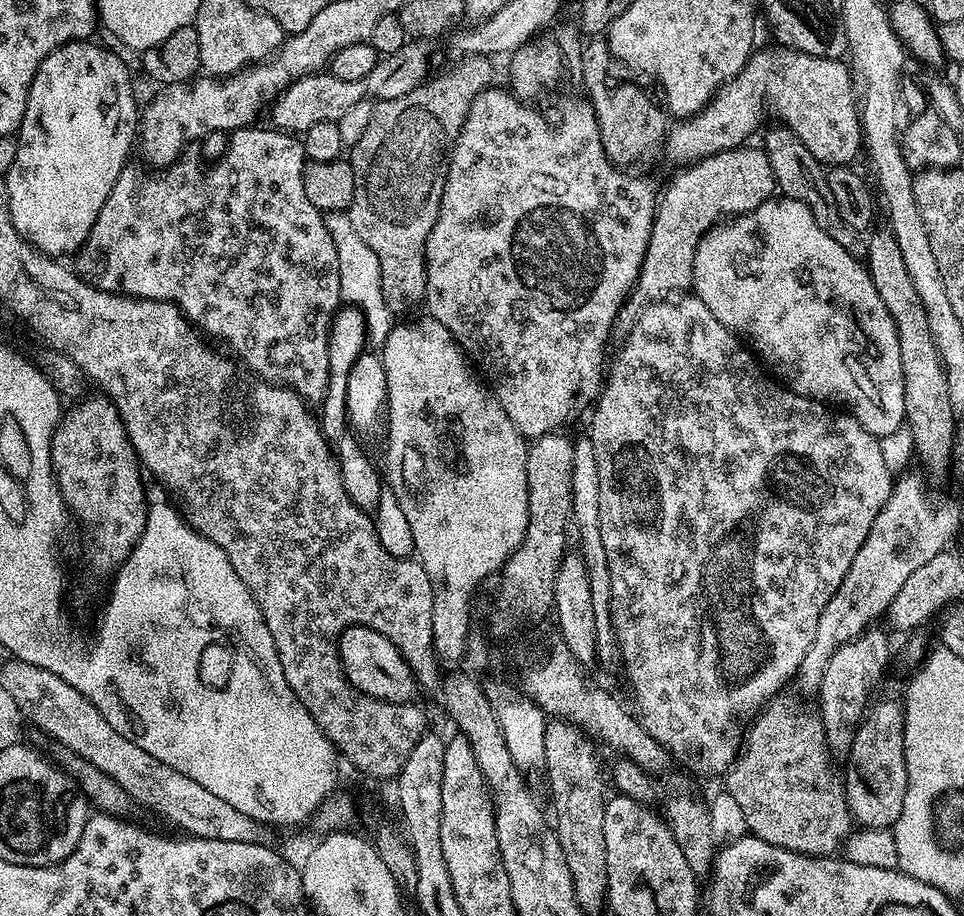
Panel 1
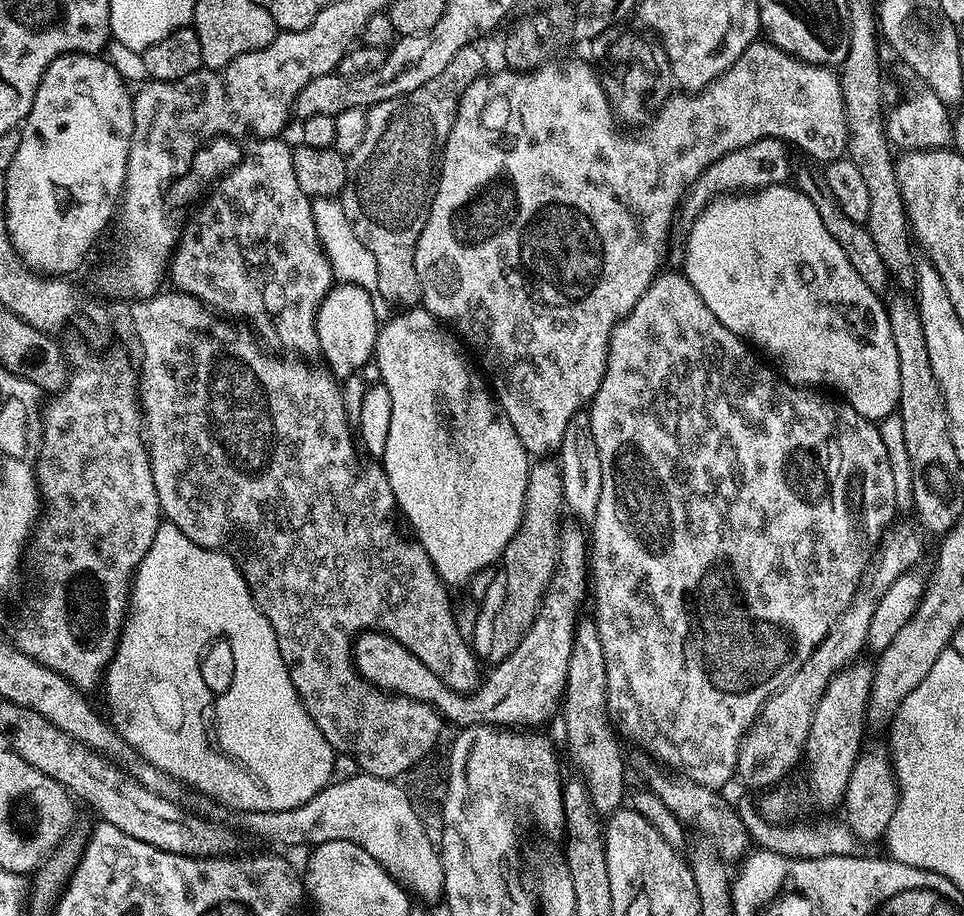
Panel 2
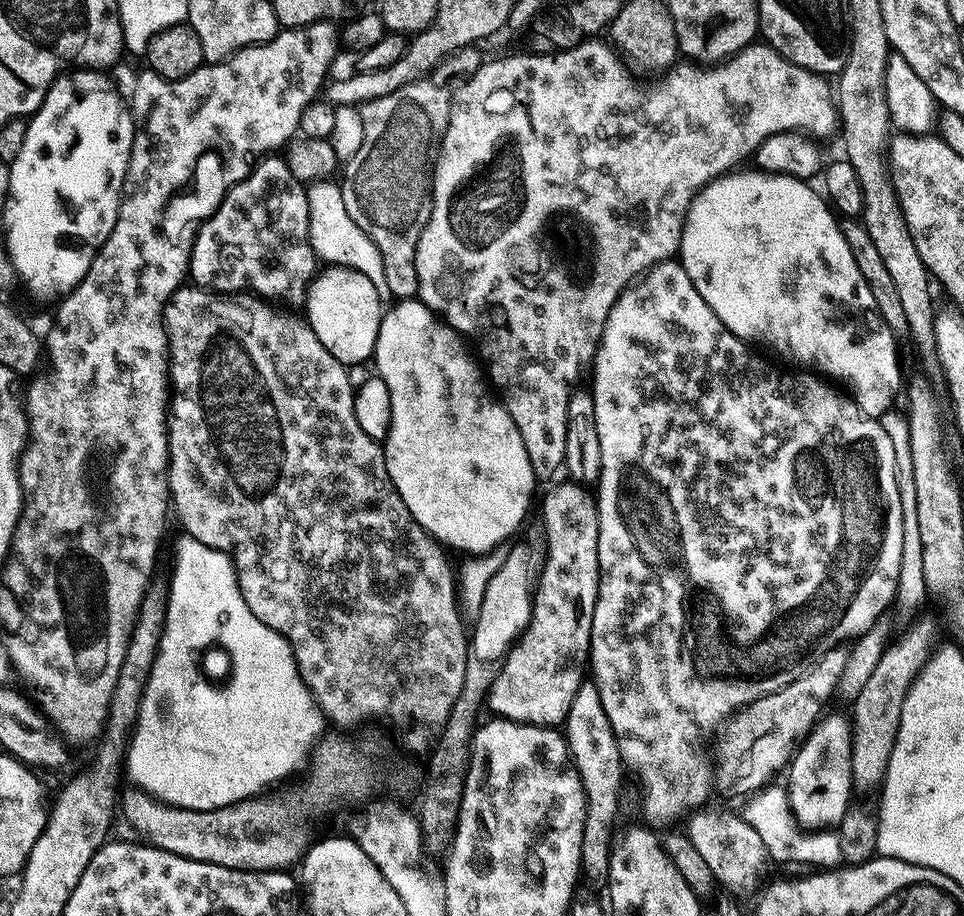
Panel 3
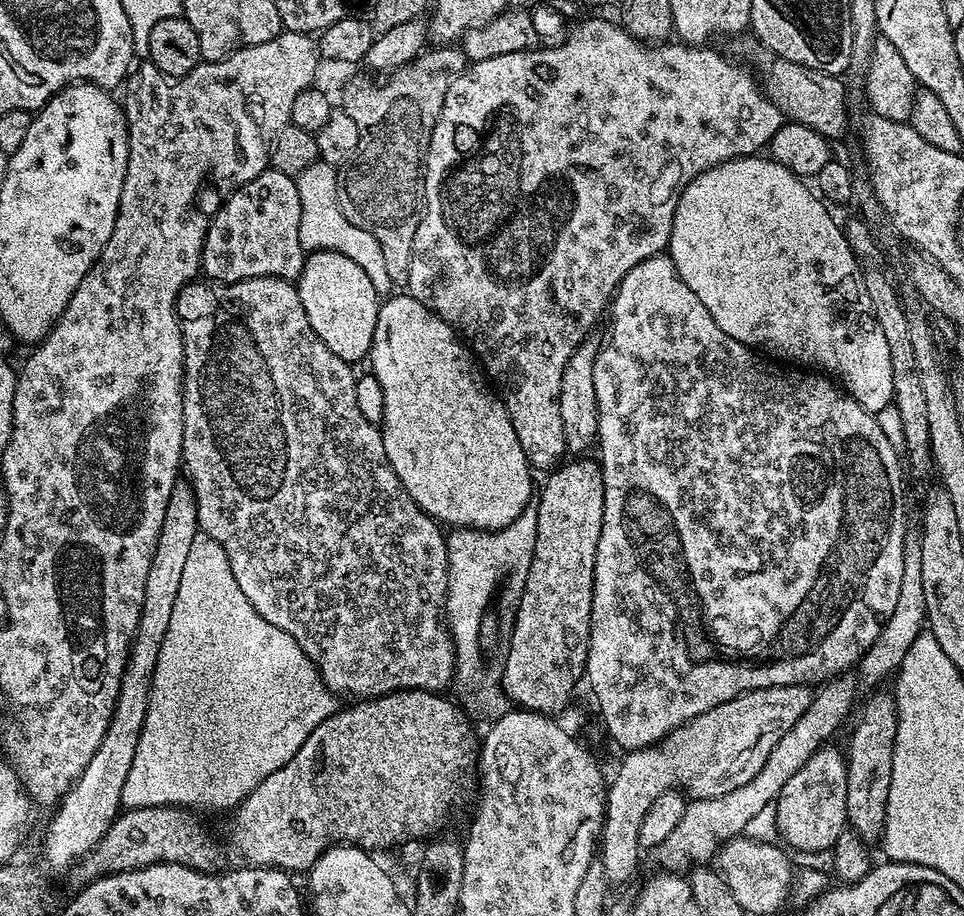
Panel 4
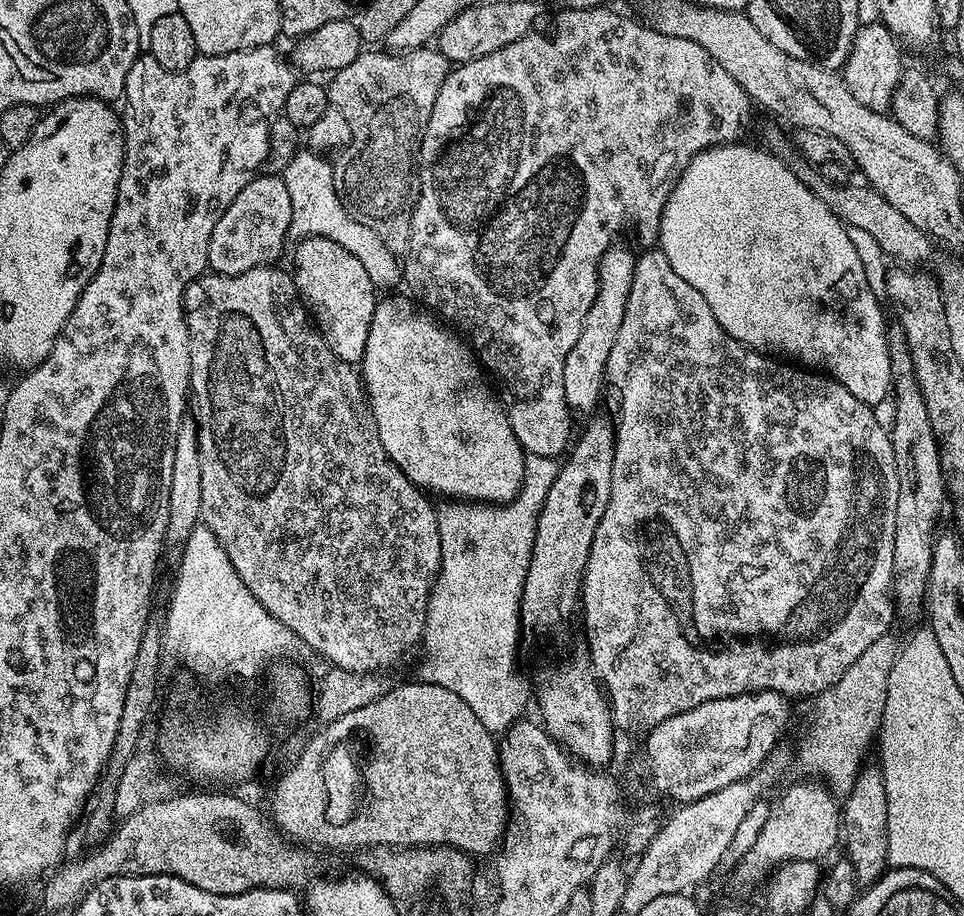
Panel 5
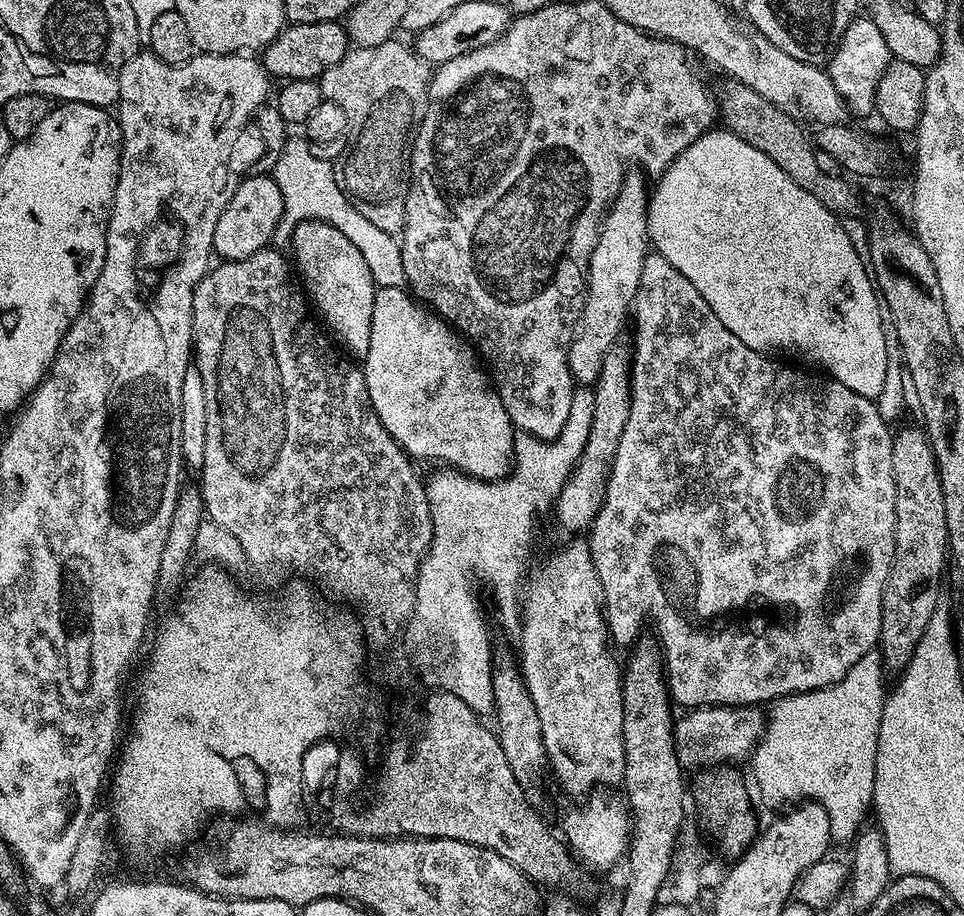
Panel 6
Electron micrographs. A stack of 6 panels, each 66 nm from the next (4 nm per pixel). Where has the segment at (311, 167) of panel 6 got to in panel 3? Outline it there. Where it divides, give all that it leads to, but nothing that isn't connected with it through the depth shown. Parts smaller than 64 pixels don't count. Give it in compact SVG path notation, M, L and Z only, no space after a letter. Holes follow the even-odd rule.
M332 178L314 180L307 185L306 191L310 246L317 261L328 266L358 270L358 274L366 274L366 278L374 282L374 290L378 290L380 297L387 297L386 274L382 274L382 254L378 254L378 246L374 246L368 235L354 223L354 218L350 218L350 213L346 211L346 202L342 202L339 183Z

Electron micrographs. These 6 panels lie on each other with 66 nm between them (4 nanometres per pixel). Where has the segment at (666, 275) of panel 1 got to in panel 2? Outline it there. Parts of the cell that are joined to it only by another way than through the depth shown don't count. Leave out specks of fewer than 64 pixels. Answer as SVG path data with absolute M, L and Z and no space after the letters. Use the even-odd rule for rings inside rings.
M762 138L758 142L750 142L750 146L742 146L742 150L734 150L730 154L718 158L718 162L711 164L690 185L682 201L683 215L685 212L688 218L695 218L713 198L719 198L725 194L751 194L762 188L768 188L772 184L785 183L794 172L788 152L790 153L790 148L785 141L776 138Z

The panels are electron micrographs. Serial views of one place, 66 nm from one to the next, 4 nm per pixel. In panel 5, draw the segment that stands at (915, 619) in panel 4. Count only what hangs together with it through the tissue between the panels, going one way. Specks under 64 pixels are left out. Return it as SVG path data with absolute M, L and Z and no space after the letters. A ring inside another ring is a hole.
M889 634L878 638L878 642L873 642L866 651L863 652L862 658L834 682L826 691L815 697L812 708L812 721L808 724L808 729L804 732L804 737L800 740L800 749L795 749L794 760L808 778L819 778L823 783L832 789L837 797L847 797L848 791L854 786L861 768L865 767L866 760L864 755L868 752L868 747L873 747L880 731L880 723L886 710L886 689L890 682L890 669L894 667L898 655L898 640L895 635Z

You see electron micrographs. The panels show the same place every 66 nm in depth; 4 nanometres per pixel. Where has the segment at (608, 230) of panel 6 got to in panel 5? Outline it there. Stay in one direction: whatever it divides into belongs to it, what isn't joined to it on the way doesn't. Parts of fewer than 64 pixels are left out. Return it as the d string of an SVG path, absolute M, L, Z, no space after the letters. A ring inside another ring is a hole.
M620 247L609 248L608 253L600 259L600 286L596 301L586 314L586 322L582 322L582 334L578 334L578 342L574 342L570 354L566 354L563 386L568 407L576 414L592 414L597 411L596 403L600 400L600 391L606 388L606 358L610 358L614 338L618 338L618 330L622 330L622 314L626 314L626 298L630 298L636 256L630 249Z

